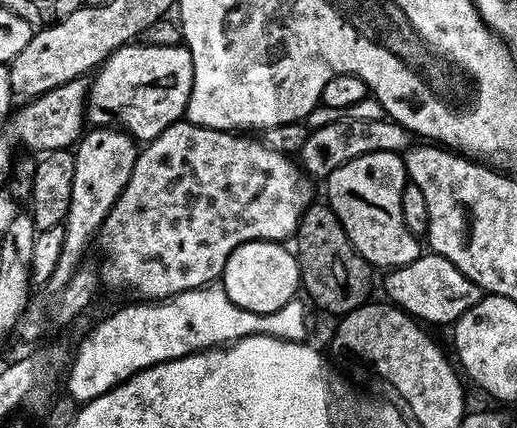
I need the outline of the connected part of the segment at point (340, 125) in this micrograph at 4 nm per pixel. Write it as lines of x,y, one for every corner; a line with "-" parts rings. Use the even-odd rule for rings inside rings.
342,115
338,121
327,123
324,127
316,127
309,130
309,137
300,152
300,164
302,172
311,179
325,179
336,171
346,161
360,159
360,155
372,155
373,153
397,153
405,154
406,150
411,148
412,134
402,125
397,125
395,121
378,117
350,117
354,115

